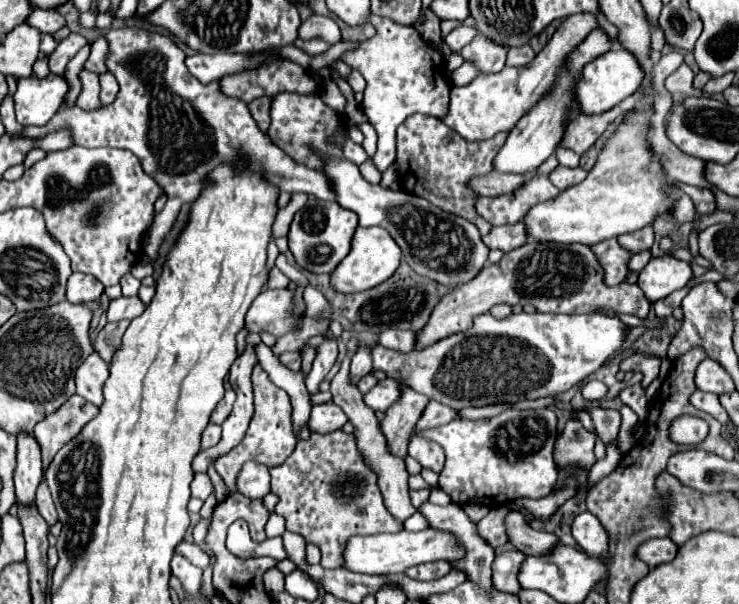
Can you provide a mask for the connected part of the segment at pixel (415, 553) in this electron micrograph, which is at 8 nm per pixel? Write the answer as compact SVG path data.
M401 530L397 534L377 534L377 536L353 536L347 540L347 548L343 550L343 568L357 574L397 574L405 572L411 566L435 560L457 560L463 558L463 548L449 532L441 530L421 530L421 532L407 532Z

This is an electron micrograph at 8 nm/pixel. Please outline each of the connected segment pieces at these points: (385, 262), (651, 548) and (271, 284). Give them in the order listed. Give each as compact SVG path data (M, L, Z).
M359 226L353 236L351 252L347 254L343 264L339 264L339 268L335 268L335 272L331 274L331 284L339 292L369 290L377 284L381 284L383 280L391 278L393 272L399 268L399 262L401 262L401 248L389 236L389 232L385 232L383 228L377 228L377 226L371 226L371 228Z
M651 538L637 548L637 558L643 560L649 568L655 568L663 562L671 562L677 554L677 546L671 538Z
M273 267L269 273L267 286L270 289L286 288L290 280L277 268Z

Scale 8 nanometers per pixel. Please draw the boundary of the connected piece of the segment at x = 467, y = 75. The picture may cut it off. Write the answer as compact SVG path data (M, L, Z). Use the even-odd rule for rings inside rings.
M469 61L463 63L458 69L452 72L451 81L455 86L465 86L480 74L478 68Z

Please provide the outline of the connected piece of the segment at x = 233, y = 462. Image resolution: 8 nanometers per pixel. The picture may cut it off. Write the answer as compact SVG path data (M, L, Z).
M255 364L251 380L253 380L253 394L255 394L255 412L249 422L247 434L231 452L227 452L225 456L215 460L215 470L223 478L225 486L229 488L229 496L235 494L235 480L241 472L241 466L247 460L257 460L269 468L275 467L287 460L287 456L295 450L295 444L297 444L297 438L295 438L293 426L291 426L291 400L289 400L287 392L277 388L259 364Z

